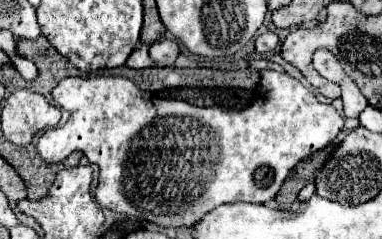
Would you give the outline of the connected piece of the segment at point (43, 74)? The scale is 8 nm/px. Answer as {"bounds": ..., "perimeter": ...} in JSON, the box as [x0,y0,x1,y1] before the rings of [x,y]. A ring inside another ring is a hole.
{"bounds":[19,35,81,97],"perimeter":[[[43,35],[33,41],[27,41],[27,39],[19,41],[19,55],[25,59],[31,59],[39,69],[39,75],[33,81],[23,79],[23,89],[41,93],[43,97],[51,97],[51,89],[63,77],[81,75],[81,71],[75,69],[75,65],[71,65],[55,47],[51,47],[47,37]]]}

